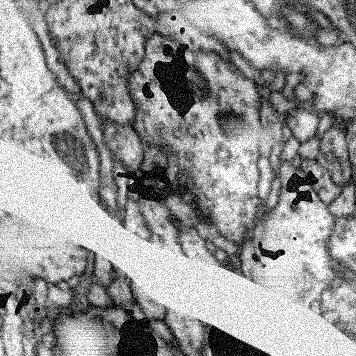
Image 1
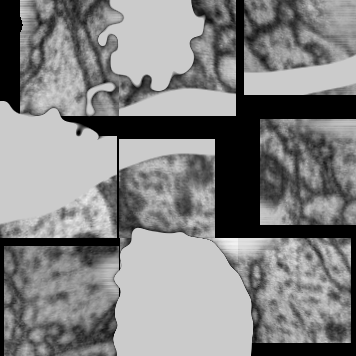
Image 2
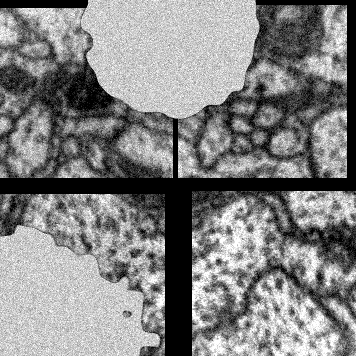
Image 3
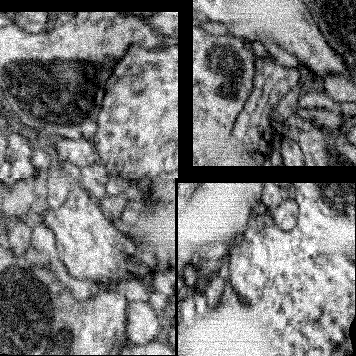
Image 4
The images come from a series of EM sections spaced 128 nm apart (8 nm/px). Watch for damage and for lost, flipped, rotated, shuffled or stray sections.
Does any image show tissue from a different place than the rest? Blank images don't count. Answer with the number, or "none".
3

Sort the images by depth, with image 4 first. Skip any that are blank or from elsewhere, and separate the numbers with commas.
4, 1, 2

